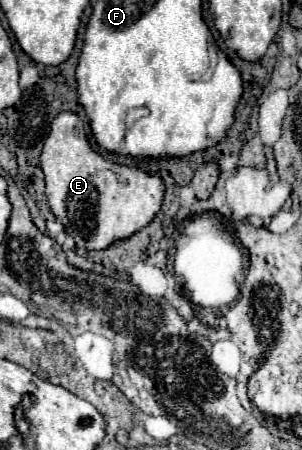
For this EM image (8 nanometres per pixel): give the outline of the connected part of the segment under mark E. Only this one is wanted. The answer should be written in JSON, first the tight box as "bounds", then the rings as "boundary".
{"bounds":[41,111,163,249],"boundary":[[[63,111],[53,119],[51,133],[43,145],[41,167],[51,211],[65,225],[77,247],[107,249],[115,239],[127,239],[145,227],[161,209],[163,179],[157,173],[101,157],[89,145],[85,123],[77,113]]]}

